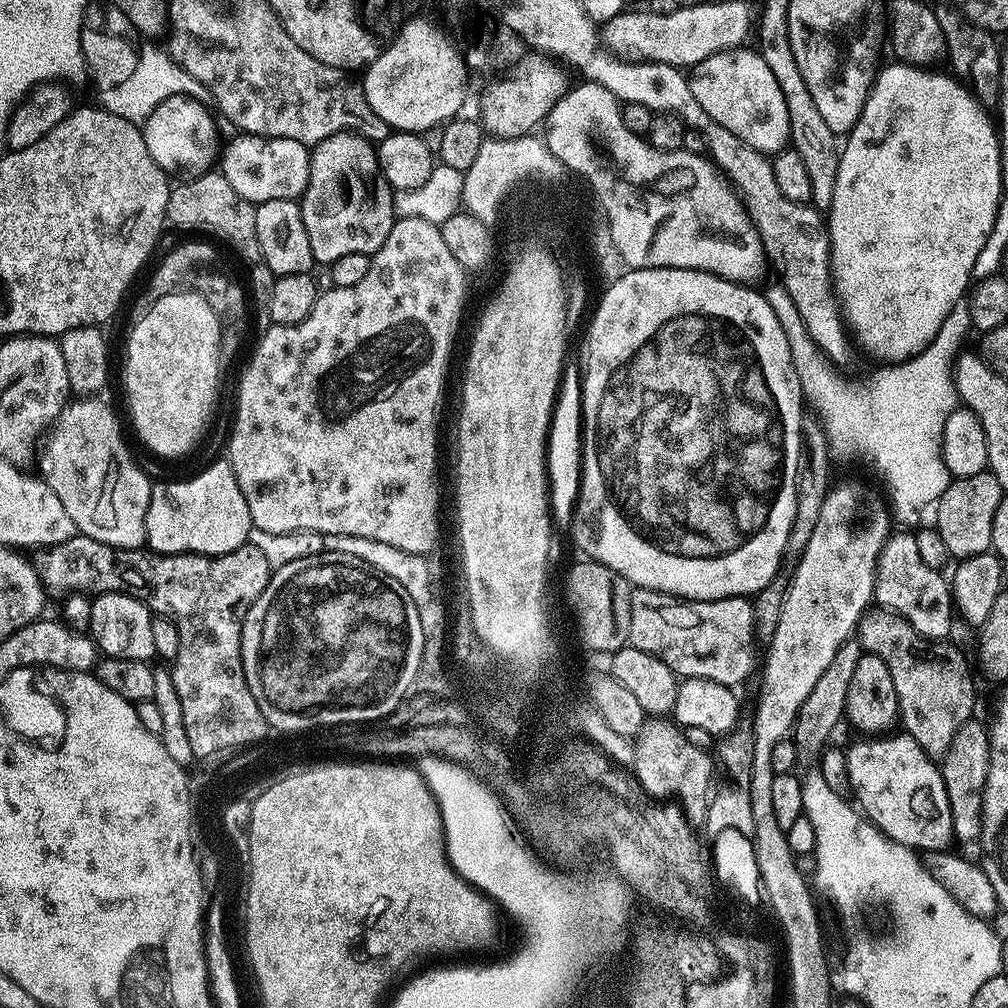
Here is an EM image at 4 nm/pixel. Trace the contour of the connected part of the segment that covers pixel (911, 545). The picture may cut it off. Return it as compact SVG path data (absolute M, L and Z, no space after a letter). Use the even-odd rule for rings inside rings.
M908 530L896 532L889 540L885 539L880 546L880 555L876 557L876 590L874 600L881 608L887 608L908 620L920 636L928 640L943 640L949 634L954 621L954 605L952 589L949 581L944 580L939 571L926 562L918 551L918 542L915 535Z

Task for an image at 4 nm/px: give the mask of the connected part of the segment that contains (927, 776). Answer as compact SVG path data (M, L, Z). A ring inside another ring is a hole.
M888 734L883 738L871 739L870 744L856 744L847 749L848 788L856 795L859 811L875 824L889 840L905 848L925 852L943 852L953 843L950 802L946 798L946 786L937 761L928 756L907 734Z

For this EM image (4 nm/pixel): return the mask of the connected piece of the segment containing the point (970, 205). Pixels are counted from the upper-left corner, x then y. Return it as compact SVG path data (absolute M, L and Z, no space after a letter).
M899 62L885 63L879 69L876 83L868 101L864 103L858 122L847 133L842 144L840 165L838 166L838 182L834 182L834 198L826 210L828 226L828 267L832 273L832 291L836 303L842 313L843 323L847 331L856 335L858 343L864 347L864 352L885 365L901 364L918 355L942 330L942 322L946 322L946 314L954 310L957 304L965 299L970 285L973 283L975 258L981 253L982 246L990 234L994 224L995 214L1002 197L1000 183L1000 138L995 123L988 121L983 105L977 103L971 92L961 81L949 75L936 74L928 68L916 68L912 64Z

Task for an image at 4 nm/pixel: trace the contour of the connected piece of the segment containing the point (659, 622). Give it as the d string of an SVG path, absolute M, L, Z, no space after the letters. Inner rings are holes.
M636 588L632 594L632 609L630 610L630 634L628 635L628 644L638 650L646 650L646 654L654 654L654 658L658 658L662 662L666 662L666 666L670 666L670 670L675 672L677 677L687 678L694 676L696 678L710 678L719 684L727 684L729 686L737 686L752 670L754 664L754 639L756 621L752 614L753 601L742 596L731 596L725 600L681 600L679 596L667 596L665 592L655 592L649 588Z

